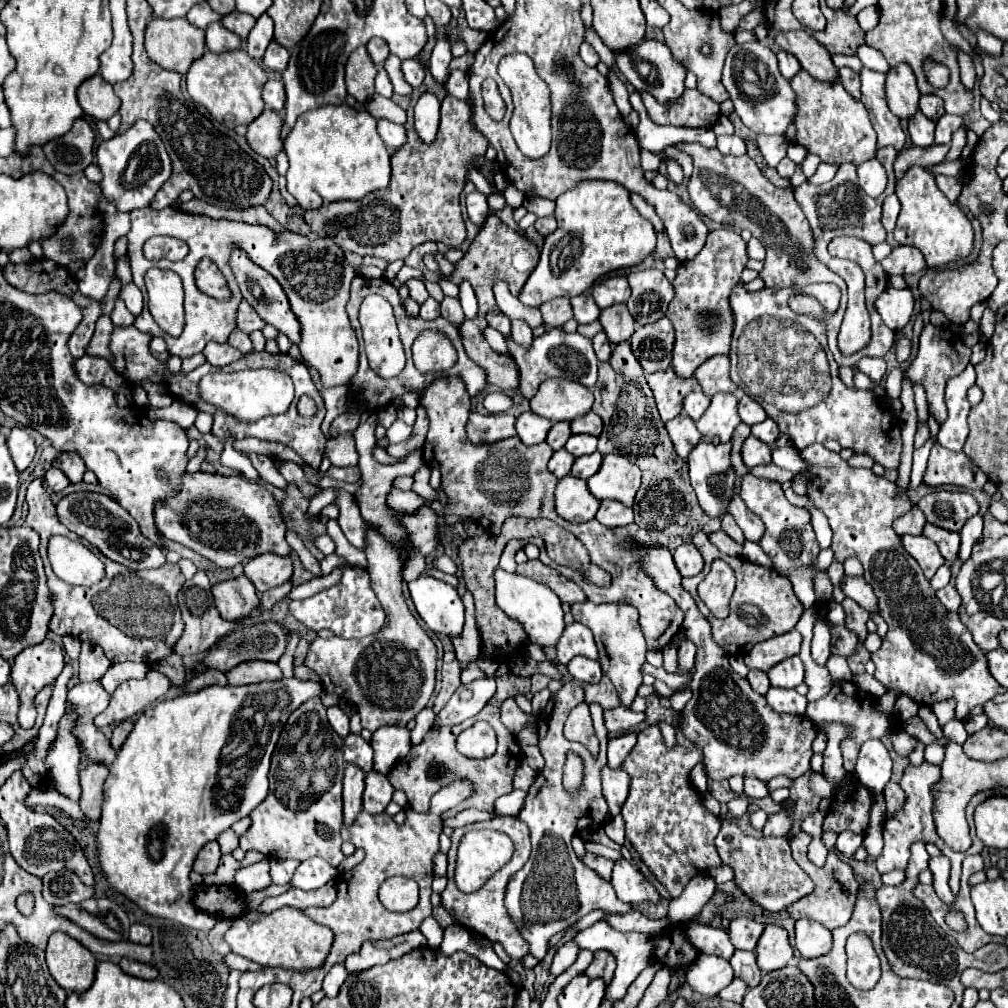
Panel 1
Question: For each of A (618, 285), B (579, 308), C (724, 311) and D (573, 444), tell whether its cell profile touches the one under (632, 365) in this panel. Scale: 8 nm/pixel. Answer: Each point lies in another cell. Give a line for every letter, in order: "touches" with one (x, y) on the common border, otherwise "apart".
A: apart
B: apart
C: apart
D: apart

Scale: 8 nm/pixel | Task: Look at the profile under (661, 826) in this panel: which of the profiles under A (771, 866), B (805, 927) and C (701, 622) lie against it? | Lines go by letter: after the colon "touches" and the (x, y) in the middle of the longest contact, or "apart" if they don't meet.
A: touches (715, 843)
B: apart
C: touches (701, 751)

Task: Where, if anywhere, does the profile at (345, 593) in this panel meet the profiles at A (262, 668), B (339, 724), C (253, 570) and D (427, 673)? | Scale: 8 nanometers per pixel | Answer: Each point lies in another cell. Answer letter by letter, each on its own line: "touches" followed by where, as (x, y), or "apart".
A: apart
B: apart
C: apart
D: touches (381, 606)

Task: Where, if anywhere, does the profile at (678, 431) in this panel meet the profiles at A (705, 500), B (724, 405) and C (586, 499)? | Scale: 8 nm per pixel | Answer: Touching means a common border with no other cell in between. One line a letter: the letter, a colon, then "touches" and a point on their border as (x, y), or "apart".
A: touches (693, 448)
B: touches (698, 430)
C: apart

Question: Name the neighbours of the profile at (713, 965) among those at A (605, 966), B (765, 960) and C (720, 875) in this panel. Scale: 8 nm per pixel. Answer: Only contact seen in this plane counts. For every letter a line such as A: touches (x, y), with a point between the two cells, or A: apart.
A: apart
B: apart
C: apart

